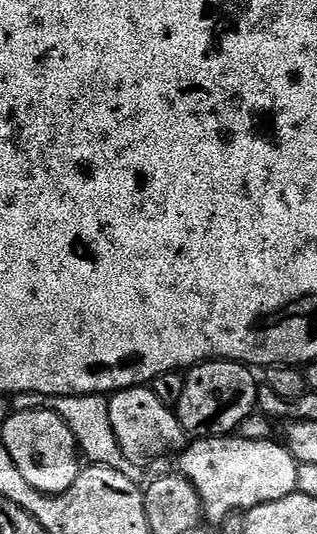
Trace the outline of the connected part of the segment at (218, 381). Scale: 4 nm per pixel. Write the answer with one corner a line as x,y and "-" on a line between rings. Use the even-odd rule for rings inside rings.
214,360
188,367
183,384
183,397
175,408
179,424
186,435
198,438
229,436
247,416
257,410
259,378
246,363

